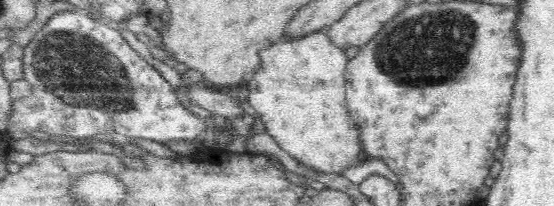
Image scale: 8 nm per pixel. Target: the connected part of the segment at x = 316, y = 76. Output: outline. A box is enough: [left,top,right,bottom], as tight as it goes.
[246,28,362,174]

